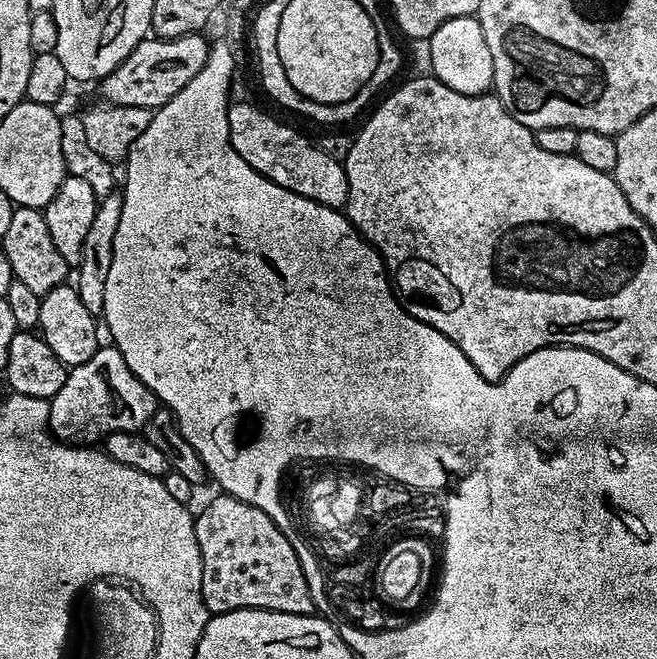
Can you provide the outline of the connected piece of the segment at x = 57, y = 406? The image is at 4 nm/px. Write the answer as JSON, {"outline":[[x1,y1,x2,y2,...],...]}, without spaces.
{"outline":[[101,346,90,362,68,368,62,390,48,401,48,426,57,440,92,446,112,432,135,432,147,428,157,415,156,408,156,395,132,373,130,366,126,366,126,358,122,358,120,351,115,346]]}

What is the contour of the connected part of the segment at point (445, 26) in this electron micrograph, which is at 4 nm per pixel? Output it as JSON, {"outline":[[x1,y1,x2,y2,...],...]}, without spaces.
{"outline":[[463,16,462,18,450,18,434,30,434,34,426,41,428,47,428,60,432,63,431,75,441,80,450,90,458,90,458,94,467,96,483,96,493,91,494,82,494,58,490,58,490,46,486,46,486,34,482,34,482,26,475,16]]}

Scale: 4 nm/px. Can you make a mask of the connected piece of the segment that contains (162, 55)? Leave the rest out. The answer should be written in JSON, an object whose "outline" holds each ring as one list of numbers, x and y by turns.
{"outline":[[193,34,173,40,144,39,138,46,134,46,131,54,113,72,99,81,98,88,108,99,105,101,112,106,142,106,153,110,161,108,163,104,170,102,170,98,174,98,174,94,178,94,178,90,182,90,182,86,186,86,186,82,190,82,190,78,194,78,194,74,198,74,198,70,202,70,202,66,206,66,210,44,209,41,204,41,204,38,203,35]]}

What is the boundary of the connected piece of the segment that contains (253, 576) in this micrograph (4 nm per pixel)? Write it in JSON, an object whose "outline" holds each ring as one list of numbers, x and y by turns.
{"outline":[[216,494,216,497,195,517,198,550,202,558,202,602,206,602,209,613,229,612,243,608,270,610,282,614,313,615,310,586,306,586,306,574,294,554,294,546,274,526,274,522,262,510,250,506,233,496]]}

